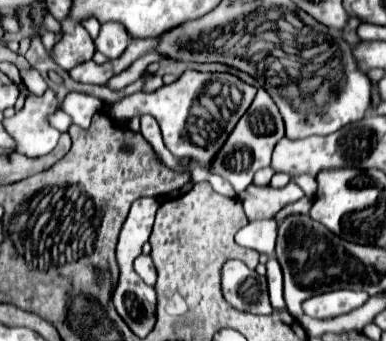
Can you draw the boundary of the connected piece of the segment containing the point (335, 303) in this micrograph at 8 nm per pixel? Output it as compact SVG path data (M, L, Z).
M335 290L327 294L319 294L303 302L303 312L313 318L333 318L347 314L359 306L363 306L369 300L369 296L355 296L351 290Z

